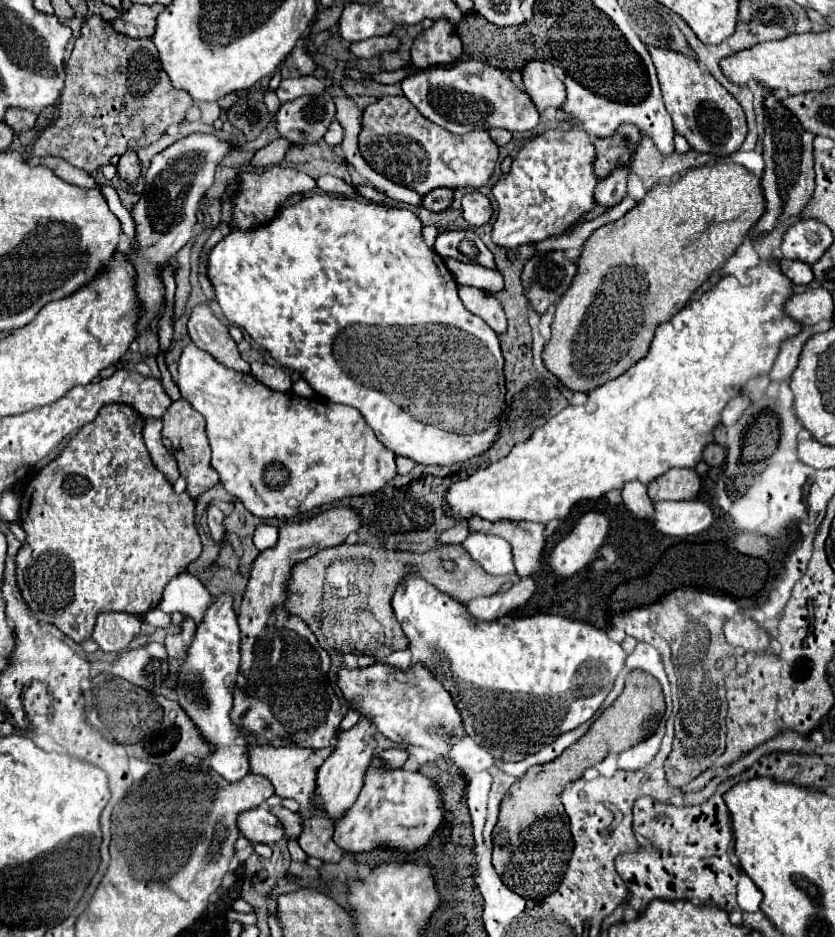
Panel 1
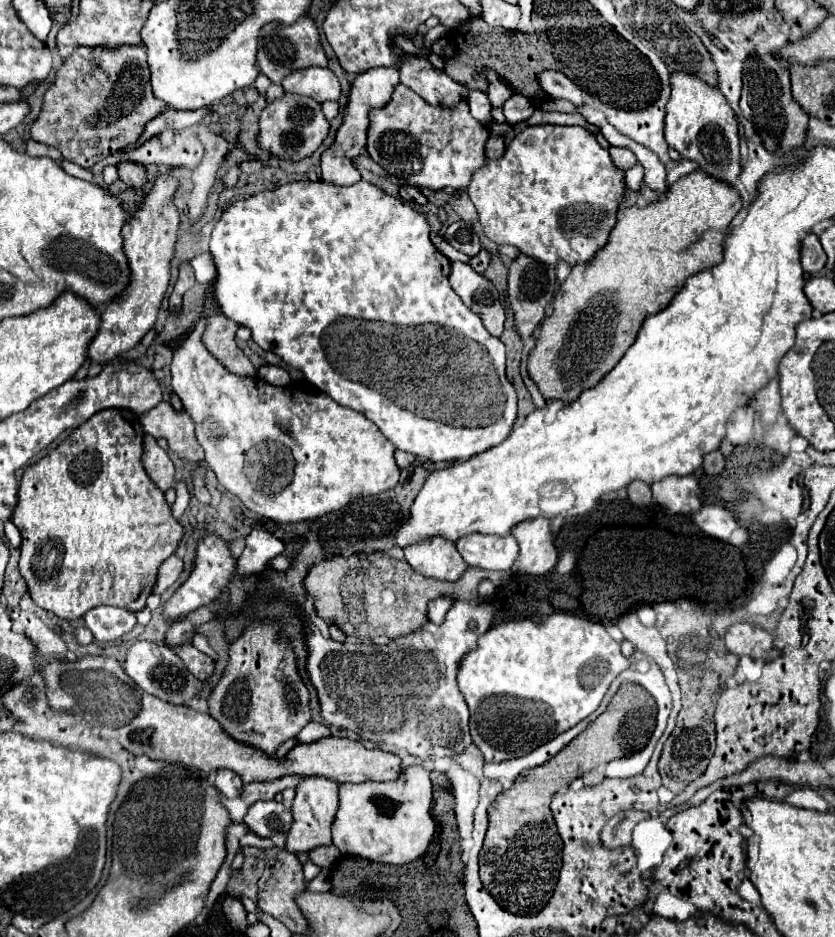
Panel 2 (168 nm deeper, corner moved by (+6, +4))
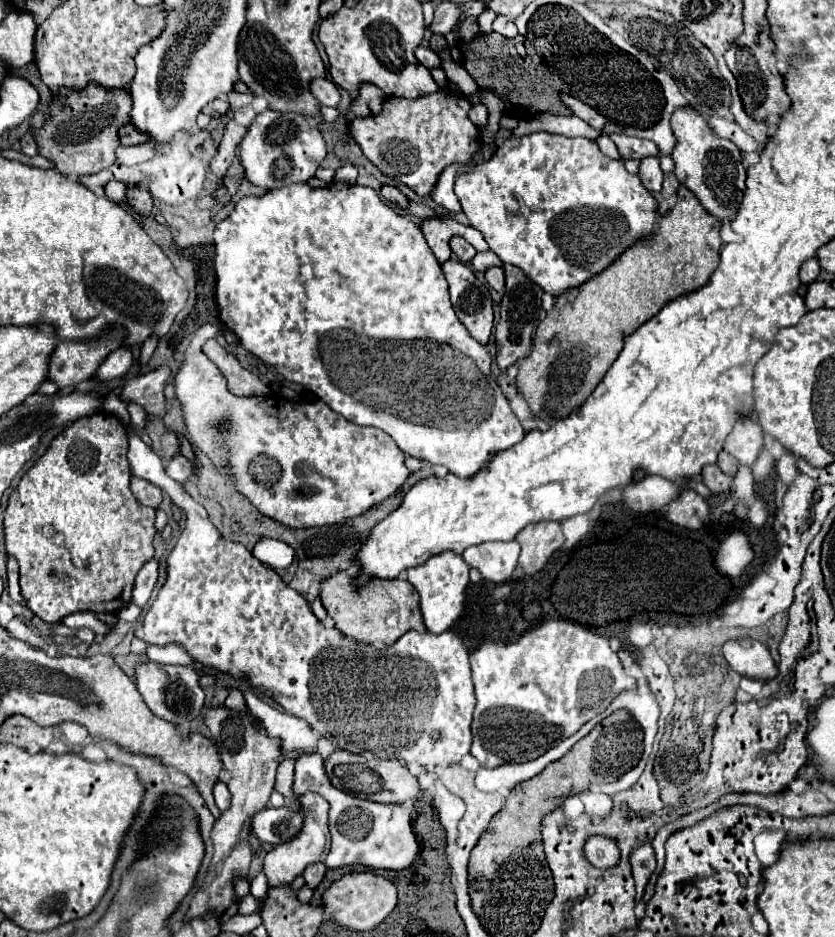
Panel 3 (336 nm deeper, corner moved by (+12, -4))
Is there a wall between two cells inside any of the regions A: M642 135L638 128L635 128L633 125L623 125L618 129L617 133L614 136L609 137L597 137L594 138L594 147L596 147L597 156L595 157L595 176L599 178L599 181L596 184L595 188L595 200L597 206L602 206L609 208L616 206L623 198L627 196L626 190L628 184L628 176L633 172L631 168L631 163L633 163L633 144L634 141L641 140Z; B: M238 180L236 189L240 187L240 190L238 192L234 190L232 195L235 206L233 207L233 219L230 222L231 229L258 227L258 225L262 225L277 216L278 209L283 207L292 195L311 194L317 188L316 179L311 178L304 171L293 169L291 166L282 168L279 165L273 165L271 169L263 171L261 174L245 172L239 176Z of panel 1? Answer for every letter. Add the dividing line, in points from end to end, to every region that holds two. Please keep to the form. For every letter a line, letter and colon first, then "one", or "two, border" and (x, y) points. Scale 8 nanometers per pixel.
A: two, border (629, 166), (617, 166), (604, 178), (599, 179)
B: one

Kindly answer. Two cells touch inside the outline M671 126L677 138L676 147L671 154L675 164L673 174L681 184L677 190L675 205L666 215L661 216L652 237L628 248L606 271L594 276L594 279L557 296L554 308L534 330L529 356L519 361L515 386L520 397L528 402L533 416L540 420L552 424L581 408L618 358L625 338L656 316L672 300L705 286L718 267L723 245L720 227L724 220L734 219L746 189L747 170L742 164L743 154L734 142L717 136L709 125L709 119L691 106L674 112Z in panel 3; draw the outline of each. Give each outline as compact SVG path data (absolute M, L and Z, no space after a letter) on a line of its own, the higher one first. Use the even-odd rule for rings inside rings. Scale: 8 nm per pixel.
M691 106L674 112L671 126L677 138L676 147L671 154L676 179L695 194L708 214L716 220L722 223L724 220L734 219L746 189L747 170L742 164L742 151L734 142L717 136L709 125L709 119Z
M680 185L675 205L666 215L661 216L652 237L628 248L606 271L594 276L594 279L557 296L554 308L534 330L532 349L526 359L519 361L515 378L520 397L528 402L533 416L552 424L581 408L602 381L605 372L618 358L627 336L651 320L672 300L694 292L708 283L720 261L723 245L719 234L721 226L722 223L708 214L695 194Z

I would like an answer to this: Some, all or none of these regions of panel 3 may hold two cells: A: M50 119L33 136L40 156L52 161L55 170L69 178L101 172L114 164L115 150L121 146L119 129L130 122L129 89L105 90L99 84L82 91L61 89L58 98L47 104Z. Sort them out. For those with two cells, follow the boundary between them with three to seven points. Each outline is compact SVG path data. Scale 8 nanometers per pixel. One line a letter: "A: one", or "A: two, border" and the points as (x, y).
A: one

